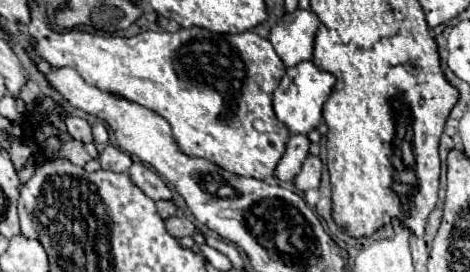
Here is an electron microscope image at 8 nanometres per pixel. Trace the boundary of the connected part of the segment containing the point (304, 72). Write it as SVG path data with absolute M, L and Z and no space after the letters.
M304 61L304 63L298 63L296 67L288 67L278 89L274 91L274 113L276 113L276 117L294 135L310 133L322 121L322 105L326 103L334 83L336 83L336 79L330 73L320 71L312 61Z

